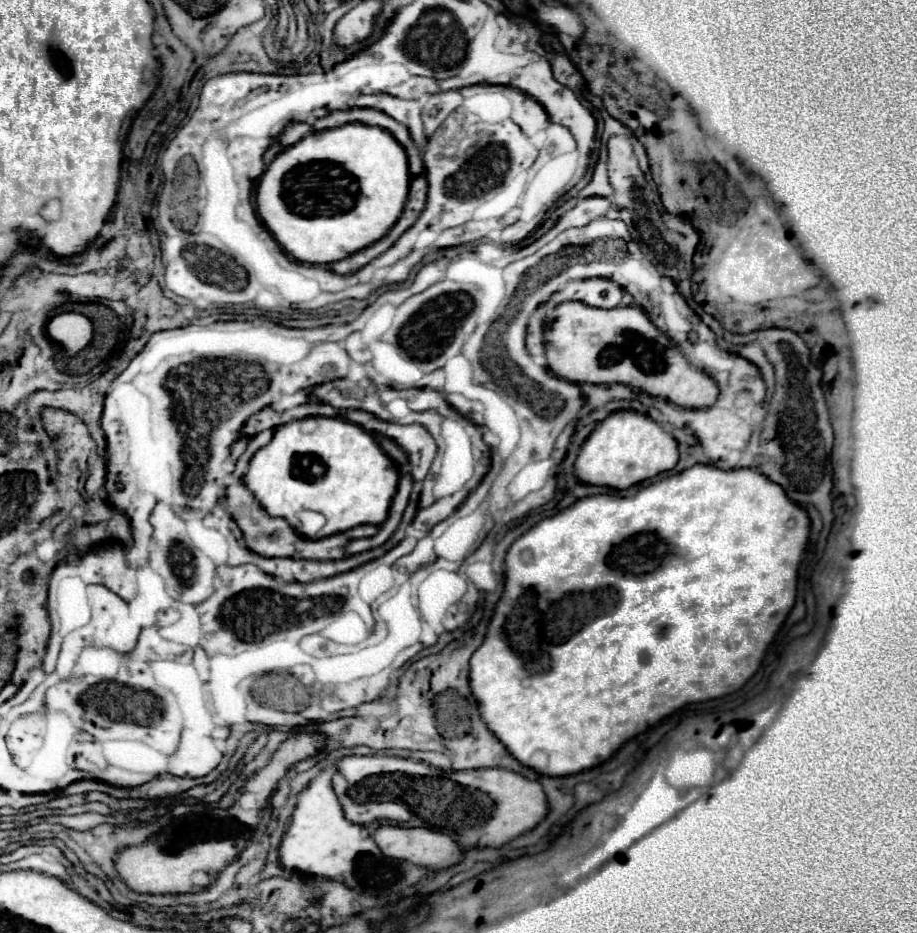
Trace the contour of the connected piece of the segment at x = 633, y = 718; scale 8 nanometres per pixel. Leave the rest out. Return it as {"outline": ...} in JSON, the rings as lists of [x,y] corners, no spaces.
{"outline":[[[693,465],[639,489],[633,497],[585,497],[555,517],[539,521],[509,547],[505,557],[505,591],[495,607],[483,645],[471,657],[471,691],[479,701],[483,721],[519,763],[547,777],[565,777],[607,761],[625,741],[659,723],[673,709],[685,703],[717,699],[719,689],[723,689],[723,695],[741,689],[759,669],[769,643],[793,609],[797,569],[809,537],[807,527],[811,527],[807,513],[775,481],[755,469],[723,471],[713,465]]]}

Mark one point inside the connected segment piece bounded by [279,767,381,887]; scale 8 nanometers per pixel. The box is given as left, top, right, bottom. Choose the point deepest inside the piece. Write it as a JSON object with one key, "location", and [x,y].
{"location":[321,841]}

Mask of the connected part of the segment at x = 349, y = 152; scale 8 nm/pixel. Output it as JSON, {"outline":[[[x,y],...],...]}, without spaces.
{"outline":[[[347,123],[303,137],[275,157],[257,189],[257,211],[277,243],[303,263],[335,263],[379,241],[395,225],[409,197],[407,153],[391,133],[363,123]]]}

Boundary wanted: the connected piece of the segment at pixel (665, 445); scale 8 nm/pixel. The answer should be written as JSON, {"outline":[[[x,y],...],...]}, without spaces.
{"outline":[[[615,411],[601,421],[583,443],[575,461],[575,475],[589,485],[627,489],[673,469],[677,461],[677,441],[661,425],[637,411]]]}

